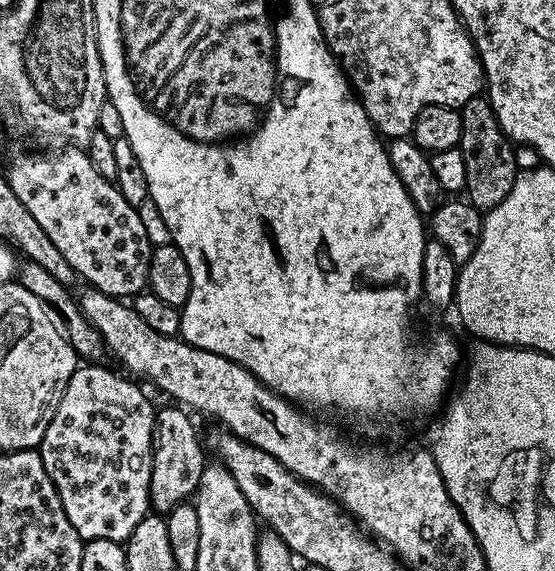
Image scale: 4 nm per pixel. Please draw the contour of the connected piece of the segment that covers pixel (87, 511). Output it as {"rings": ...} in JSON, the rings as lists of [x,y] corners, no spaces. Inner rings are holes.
{"rings":[[[96,362],[77,367],[38,451],[58,490],[62,510],[80,539],[127,542],[134,526],[150,512],[152,431],[157,409],[135,379],[100,367],[104,366]]]}

